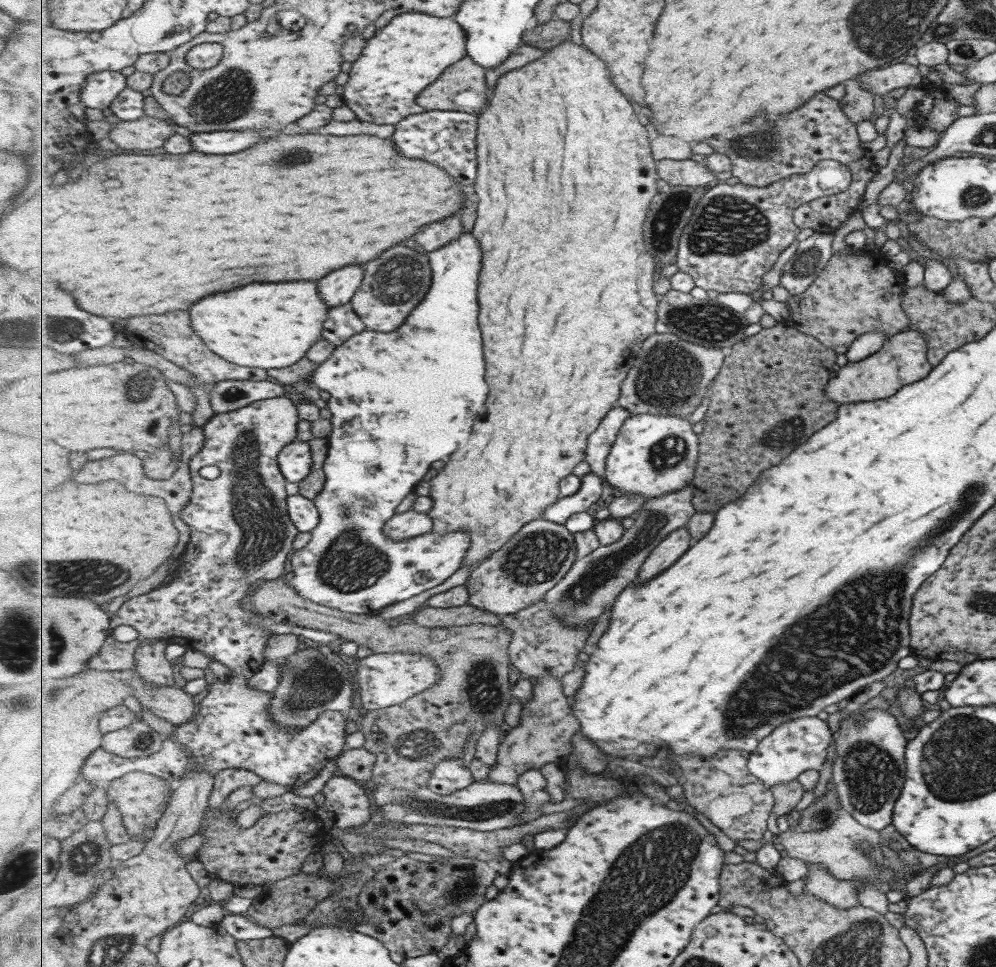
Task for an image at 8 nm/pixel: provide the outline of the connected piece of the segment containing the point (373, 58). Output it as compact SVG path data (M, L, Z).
M424 12L399 13L390 22L376 30L366 41L361 56L352 63L348 82L343 85L342 99L353 110L356 118L375 124L398 125L407 116L423 114L426 110L418 103L418 96L429 85L433 85L455 62L467 56L467 33L455 18L441 18Z

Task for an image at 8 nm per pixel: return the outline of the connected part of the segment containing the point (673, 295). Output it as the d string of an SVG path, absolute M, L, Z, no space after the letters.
M674 289L661 297L658 317L659 321L667 326L668 332L679 338L693 342L693 344L707 346L707 348L723 348L727 352L743 339L745 328L749 326L749 320L743 313L724 308L713 299L698 300L689 293L682 293Z

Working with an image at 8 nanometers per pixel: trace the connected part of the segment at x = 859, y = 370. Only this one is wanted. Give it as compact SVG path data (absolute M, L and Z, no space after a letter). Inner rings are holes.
M909 327L891 335L871 356L857 362L846 362L840 368L839 375L835 374L835 378L830 378L827 397L838 405L887 398L902 386L927 376L931 369L932 366L926 359L925 337Z

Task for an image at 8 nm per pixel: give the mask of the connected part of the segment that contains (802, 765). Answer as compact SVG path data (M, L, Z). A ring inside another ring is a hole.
M803 716L797 720L783 722L778 730L767 736L750 756L751 774L769 786L781 786L798 780L805 770L821 770L821 764L827 758L827 747L832 739L829 726L817 717Z

